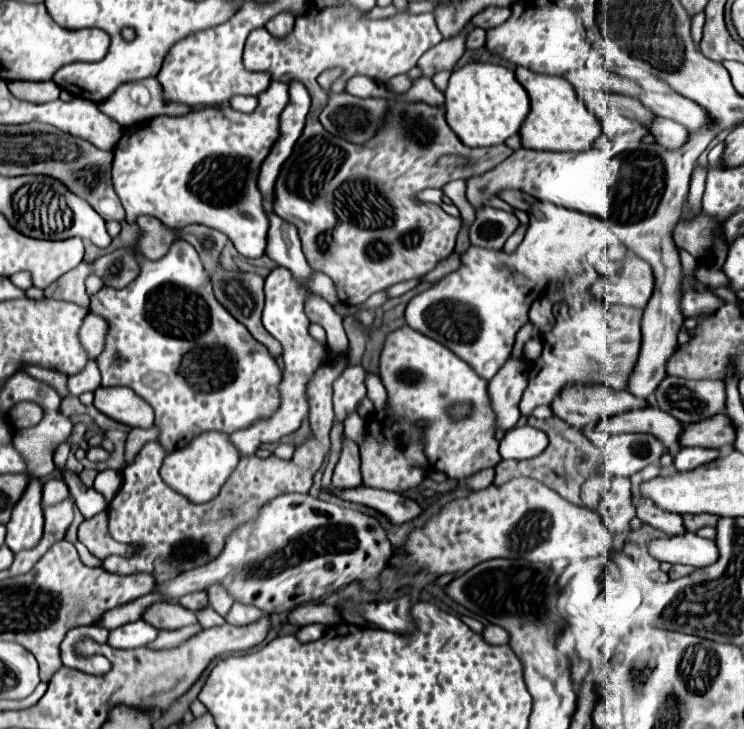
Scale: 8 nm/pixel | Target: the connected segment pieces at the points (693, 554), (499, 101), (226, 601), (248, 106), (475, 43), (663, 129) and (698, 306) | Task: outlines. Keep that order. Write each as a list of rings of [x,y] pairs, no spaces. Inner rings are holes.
[[[694,533],[676,535],[668,539],[654,539],[648,545],[648,553],[654,555],[658,561],[682,563],[692,567],[708,567],[720,557],[714,541],[702,539]]]
[[[468,63],[454,71],[446,95],[446,119],[452,131],[468,147],[490,147],[516,135],[530,113],[530,97],[518,83],[516,73],[504,65]]]
[[[214,585],[214,587],[206,589],[206,593],[208,593],[208,599],[210,599],[210,607],[216,609],[222,617],[226,617],[230,607],[232,607],[232,603],[234,603],[234,599],[228,595],[228,591],[224,587]]]
[[[234,97],[230,101],[232,109],[236,111],[242,111],[242,113],[252,113],[256,107],[258,107],[258,99],[256,97]]]
[[[474,27],[474,29],[468,33],[466,49],[480,49],[480,47],[484,47],[484,43],[486,43],[486,31],[480,29],[480,27]]]
[[[658,117],[656,123],[652,123],[652,127],[648,127],[648,129],[656,137],[656,143],[668,151],[676,151],[688,141],[688,131],[684,131],[684,127],[676,125],[670,119]]]
[[[686,291],[682,297],[682,311],[684,317],[696,317],[700,313],[714,313],[723,305],[722,300],[714,293],[698,293],[698,291]]]

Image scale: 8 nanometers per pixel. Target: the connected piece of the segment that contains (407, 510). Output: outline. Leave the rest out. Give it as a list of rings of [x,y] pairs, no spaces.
[[[356,487],[356,489],[344,489],[344,491],[334,491],[334,495],[338,495],[340,499],[358,503],[358,505],[366,505],[378,513],[382,513],[384,517],[388,517],[390,523],[394,525],[402,525],[408,523],[412,519],[416,519],[418,515],[422,515],[422,507],[408,499],[402,493],[394,493],[394,491],[384,491],[384,489],[372,489],[372,487]]]

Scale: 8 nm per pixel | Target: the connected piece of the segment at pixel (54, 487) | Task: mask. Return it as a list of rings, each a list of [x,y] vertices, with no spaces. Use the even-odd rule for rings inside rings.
[[[52,478],[44,484],[42,489],[42,506],[55,505],[70,497],[69,489],[63,479]]]

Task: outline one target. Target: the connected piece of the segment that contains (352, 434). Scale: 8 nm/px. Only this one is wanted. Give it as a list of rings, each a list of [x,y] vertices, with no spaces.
[[[354,413],[354,415],[350,415],[350,417],[346,419],[346,423],[344,423],[344,435],[346,435],[348,439],[356,441],[356,445],[358,445],[358,443],[362,441],[364,427],[366,427],[364,419],[362,419],[358,413]]]

